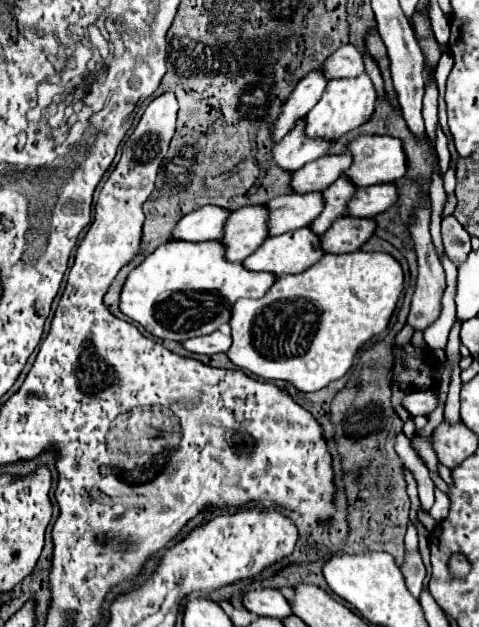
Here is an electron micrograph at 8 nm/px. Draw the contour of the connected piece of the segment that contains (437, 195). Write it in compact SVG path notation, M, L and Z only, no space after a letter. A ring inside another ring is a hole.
M435 169L435 173L433 173L433 185L431 185L429 199L431 199L431 239L433 239L433 245L435 245L437 257L441 259L445 251L443 251L439 225L441 225L441 215L443 215L443 209L445 209L447 195L443 191L443 179L439 177L439 169Z

